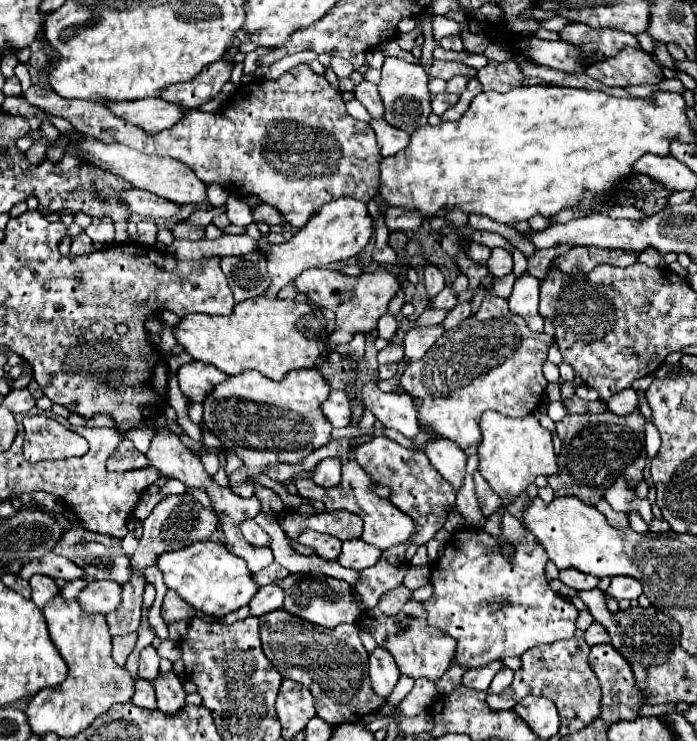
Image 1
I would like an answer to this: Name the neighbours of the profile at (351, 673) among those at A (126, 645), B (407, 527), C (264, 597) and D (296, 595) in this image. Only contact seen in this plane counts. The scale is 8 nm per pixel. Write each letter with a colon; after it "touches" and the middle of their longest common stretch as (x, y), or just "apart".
A: apart
B: apart
C: touches (270, 612)
D: touches (315, 623)

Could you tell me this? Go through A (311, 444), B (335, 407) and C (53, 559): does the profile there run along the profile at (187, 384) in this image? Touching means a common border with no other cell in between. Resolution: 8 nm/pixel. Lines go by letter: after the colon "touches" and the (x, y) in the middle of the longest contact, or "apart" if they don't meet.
A: touches (214, 388)
B: apart
C: apart

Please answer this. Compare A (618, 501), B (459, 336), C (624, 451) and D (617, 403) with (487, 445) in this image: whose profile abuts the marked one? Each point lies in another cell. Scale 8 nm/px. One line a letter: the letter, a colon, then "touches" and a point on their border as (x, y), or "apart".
A: apart
B: touches (500, 413)
C: touches (558, 467)
D: apart

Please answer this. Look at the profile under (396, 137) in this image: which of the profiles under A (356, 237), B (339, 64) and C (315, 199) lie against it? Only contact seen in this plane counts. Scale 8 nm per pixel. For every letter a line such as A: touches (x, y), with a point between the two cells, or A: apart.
A: apart
B: apart
C: touches (376, 140)

